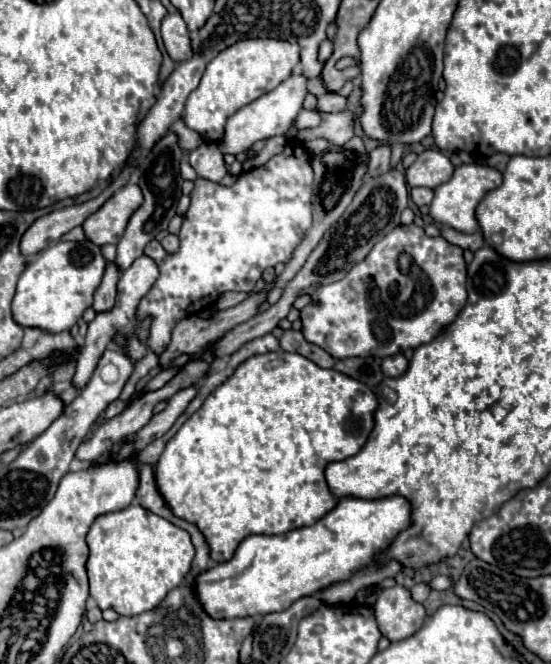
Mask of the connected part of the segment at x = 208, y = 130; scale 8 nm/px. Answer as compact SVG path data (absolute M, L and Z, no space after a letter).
M242 39L236 45L220 51L206 67L200 85L190 93L184 109L184 121L190 129L198 131L204 141L214 143L224 133L226 119L240 107L270 93L286 81L298 65L300 47L280 39Z

